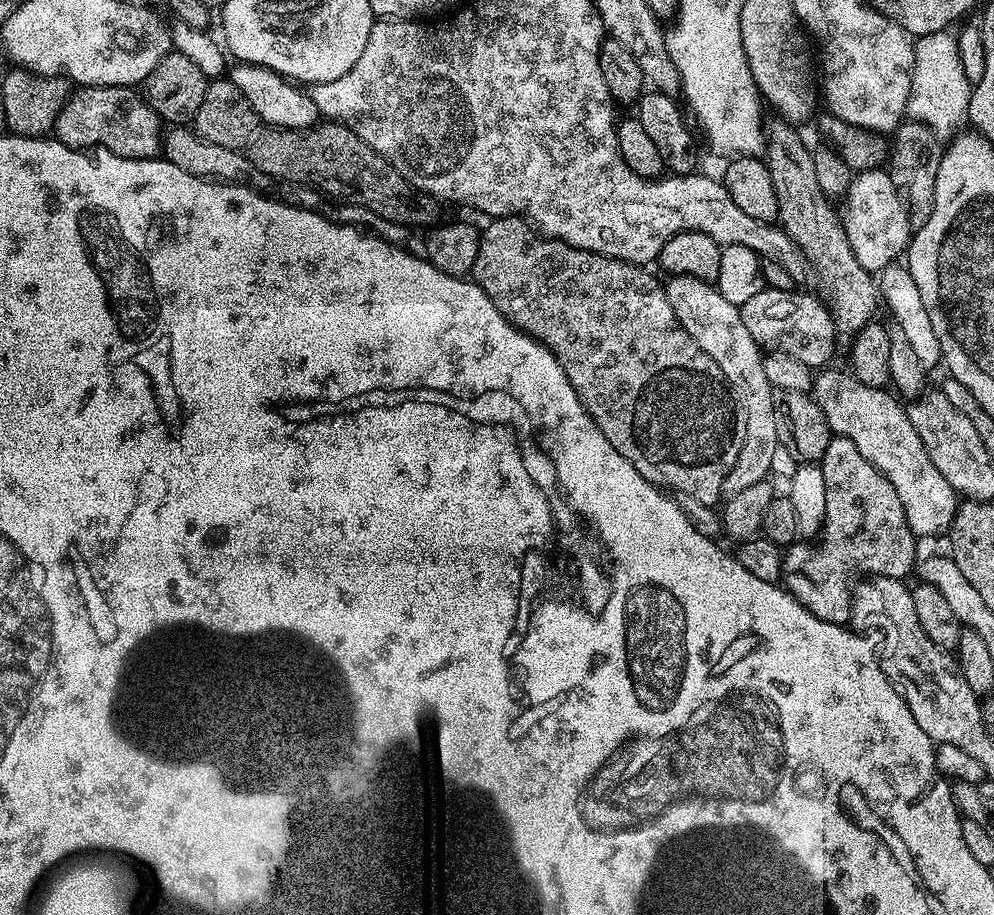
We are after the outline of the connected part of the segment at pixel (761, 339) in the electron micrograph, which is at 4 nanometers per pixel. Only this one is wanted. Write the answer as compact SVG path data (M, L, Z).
M765 286L750 298L750 302L739 305L739 310L742 322L746 322L746 330L750 330L750 338L754 338L761 349L794 358L813 370L831 365L828 363L836 352L838 337L832 313L823 299L815 300L799 290L787 292Z

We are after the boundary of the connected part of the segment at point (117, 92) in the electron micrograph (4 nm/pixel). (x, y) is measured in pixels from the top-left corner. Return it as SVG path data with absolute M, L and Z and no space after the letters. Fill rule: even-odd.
M77 87L58 114L54 136L61 144L71 148L81 150L97 148L135 160L150 160L159 157L162 152L160 115L148 105L147 100L135 87Z

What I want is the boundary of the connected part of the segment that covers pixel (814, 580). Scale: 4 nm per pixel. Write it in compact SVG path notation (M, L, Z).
M833 435L832 441L826 446L826 454L818 463L826 482L826 518L816 542L820 544L796 542L783 553L782 584L801 606L810 610L810 614L822 618L822 622L844 626L852 619L852 589L857 579L856 572L864 572L860 574L869 577L889 576L891 580L904 580L918 560L918 537L906 522L906 510L902 510L898 490L890 486L890 482L873 464L862 458L858 446L854 446L850 438Z

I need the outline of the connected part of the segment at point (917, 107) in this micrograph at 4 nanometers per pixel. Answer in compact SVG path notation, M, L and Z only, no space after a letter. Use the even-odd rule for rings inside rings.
M952 30L931 32L919 37L912 49L914 66L906 112L913 121L925 124L942 142L951 141L957 135L959 124L965 123L968 100L972 97L973 85L968 83L966 70L962 70L956 38L957 33Z

